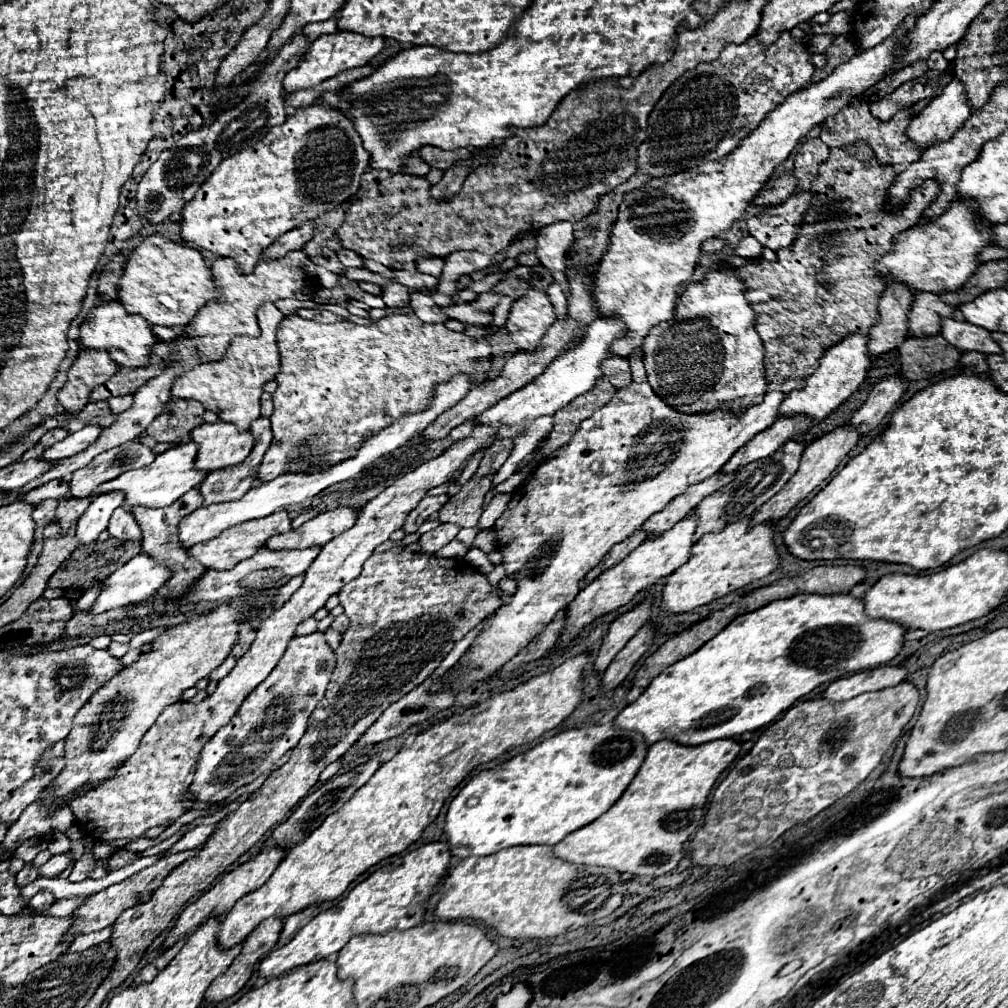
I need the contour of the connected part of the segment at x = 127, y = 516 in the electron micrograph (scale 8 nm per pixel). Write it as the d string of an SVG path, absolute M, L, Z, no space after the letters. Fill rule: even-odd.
M125 506L117 508L109 520L109 534L119 540L141 540L141 530Z

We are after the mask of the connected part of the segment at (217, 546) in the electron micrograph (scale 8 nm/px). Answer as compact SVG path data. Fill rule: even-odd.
M281 508L277 512L273 512L271 516L259 518L259 520L249 520L247 524L239 524L235 528L229 528L227 532L221 532L217 538L195 544L189 550L189 556L193 556L197 562L201 562L205 568L213 568L213 570L229 570L233 568L239 560L245 560L249 556L253 556L255 552L259 552L267 538L281 534L281 532L289 532L291 530L291 518L287 516L287 508Z

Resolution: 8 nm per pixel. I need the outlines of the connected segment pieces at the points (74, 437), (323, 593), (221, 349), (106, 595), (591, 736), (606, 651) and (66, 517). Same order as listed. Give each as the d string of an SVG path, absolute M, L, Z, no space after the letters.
M85 426L83 430L69 434L65 440L49 446L49 448L43 452L41 460L59 462L59 460L63 460L63 458L69 458L69 456L85 450L89 444L93 444L99 434L101 434L101 428L99 428L99 426Z
M473 426L471 438L455 442L445 454L421 464L419 468L415 468L413 472L385 488L377 498L367 502L359 510L355 524L321 548L315 562L307 568L303 586L279 610L275 610L269 618L263 620L265 626L257 630L257 638L251 644L249 652L243 658L239 658L231 674L217 684L215 694L207 696L199 704L179 702L165 708L157 718L155 726L141 740L141 746L119 768L113 780L107 780L105 784L93 788L85 796L77 796L71 800L69 808L73 810L77 822L83 828L93 830L93 836L101 842L111 842L119 838L139 840L145 834L145 830L169 820L177 820L181 814L185 814L193 806L193 802L181 800L181 796L185 796L189 784L193 782L201 748L219 732L219 728L229 724L229 720L235 716L249 692L259 682L263 682L269 676L269 672L277 666L283 652L287 650L289 640L295 636L297 624L311 618L317 610L325 606L325 602L333 594L337 594L347 582L355 580L361 574L365 560L373 554L373 550L379 544L389 540L391 532L399 530L405 524L405 518L419 504L419 500L423 500L423 496L431 488L447 482L467 458L471 458L483 444L491 442L495 432L497 430L491 426Z
M303 250L289 252L285 258L279 260L261 260L255 266L253 274L239 274L237 264L231 258L215 258L215 262L211 264L211 272L221 290L221 296L215 304L203 306L195 320L187 324L187 328L183 328L183 336L195 340L201 362L221 360L227 352L231 338L235 336L259 336L255 312L263 302L277 302L281 298L311 300L315 290L319 288L315 264L307 260Z
M139 554L133 560L129 560L127 564L123 564L119 570L115 570L107 580L105 580L105 588L101 590L97 602L91 606L91 612L101 614L113 608L121 608L121 606L129 606L129 604L139 604L145 602L149 596L153 596L167 580L171 578L171 568L163 562L157 562L155 558L147 556L147 554Z
M595 724L585 728L565 730L553 738L543 740L533 750L519 754L497 768L483 770L469 780L467 786L453 798L447 812L445 834L449 836L453 856L489 856L503 848L521 844L547 844L555 846L567 834L593 822L597 816L605 814L627 790L635 772L641 768L647 756L647 744L639 732L627 732L609 724Z
M645 600L643 604L639 604L637 608L633 608L631 612L619 616L607 630L605 638L603 638L603 644L601 644L601 650L595 658L595 664L593 664L593 670L595 672L603 672L611 660L617 656L617 652L637 634L637 630L647 622L649 618L649 612L651 612L651 602Z
M59 498L58 506L55 510L55 518L63 518L63 526L71 526L78 521L79 516L89 507L90 501L87 498Z

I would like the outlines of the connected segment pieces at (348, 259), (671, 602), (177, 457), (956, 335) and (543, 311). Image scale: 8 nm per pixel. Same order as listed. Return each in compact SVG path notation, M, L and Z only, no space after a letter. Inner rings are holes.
M341 248L341 250L337 252L337 258L339 258L339 262L341 262L343 266L363 266L363 258L357 256L357 254L351 254L351 252L345 250L345 248Z
M751 518L739 520L725 526L723 532L707 534L693 546L691 558L675 570L663 586L661 592L661 610L667 614L691 612L699 606L705 606L741 586L747 586L755 580L765 578L779 564L779 556L773 544L773 524L765 522L749 528Z
M193 440L173 446L167 452L159 454L155 458L155 462L151 462L149 466L125 472L117 480L109 480L109 482L101 484L97 492L105 494L105 492L113 492L113 490L123 490L125 504L129 504L129 506L133 506L133 504L143 504L149 508L169 506L175 500L179 500L179 496L189 492L191 488L197 488L203 482L203 476L207 476L207 472L199 472L199 468L195 468L195 452L197 452L197 448L195 448Z
M945 318L941 324L941 336L961 352L981 352L981 354L1003 352L987 330L977 328L969 322L957 322L953 318Z
M529 290L525 296L513 302L505 330L511 334L517 352L527 352L539 348L541 338L555 320L555 308L549 302L549 296L539 290Z

